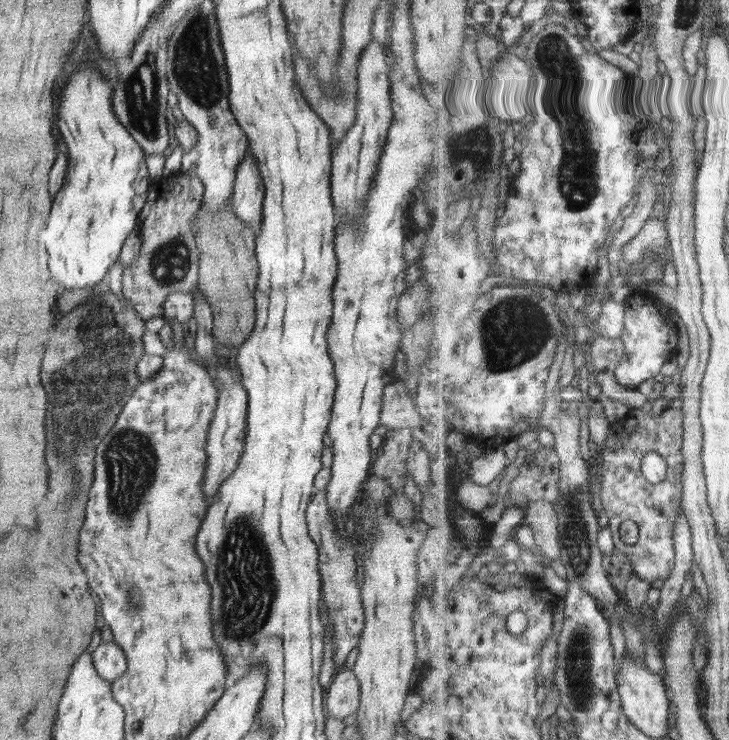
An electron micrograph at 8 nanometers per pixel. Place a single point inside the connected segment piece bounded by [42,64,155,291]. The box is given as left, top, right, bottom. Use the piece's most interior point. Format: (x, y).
(106, 185)

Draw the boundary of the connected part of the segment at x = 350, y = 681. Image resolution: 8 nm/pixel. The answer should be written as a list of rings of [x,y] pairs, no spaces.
[[[343,668],[332,676],[326,687],[326,715],[334,718],[346,718],[357,714],[360,701],[360,682],[351,670]]]

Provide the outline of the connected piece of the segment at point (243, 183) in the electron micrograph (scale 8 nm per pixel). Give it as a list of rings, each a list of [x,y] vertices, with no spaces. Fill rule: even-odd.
[[[250,144],[236,173],[231,202],[236,217],[241,218],[258,235],[262,224],[265,188],[257,162],[249,148]]]

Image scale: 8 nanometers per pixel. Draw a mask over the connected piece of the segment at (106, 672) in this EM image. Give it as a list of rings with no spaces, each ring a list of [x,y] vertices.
[[[113,640],[108,643],[100,643],[91,652],[98,676],[106,682],[112,683],[115,679],[124,674],[127,669],[127,656],[124,651]]]

